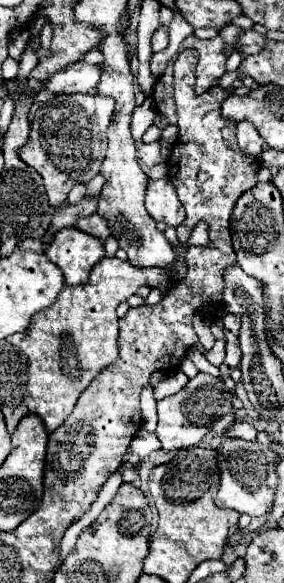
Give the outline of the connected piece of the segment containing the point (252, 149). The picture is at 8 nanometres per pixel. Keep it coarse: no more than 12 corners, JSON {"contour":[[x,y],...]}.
{"contour":[[236,123],[238,147],[258,157],[264,139],[252,123]]}

